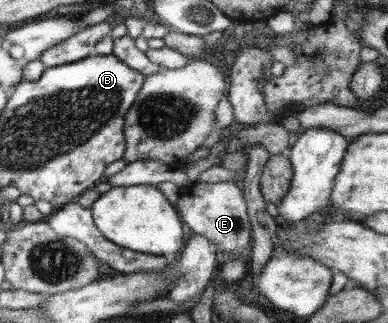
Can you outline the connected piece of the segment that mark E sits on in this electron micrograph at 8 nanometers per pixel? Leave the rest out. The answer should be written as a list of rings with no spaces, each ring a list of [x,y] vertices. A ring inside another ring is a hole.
[[[235,180],[224,182],[195,182],[180,193],[175,204],[177,213],[187,231],[206,237],[228,259],[239,255],[247,261],[251,247],[251,228],[240,185]]]

